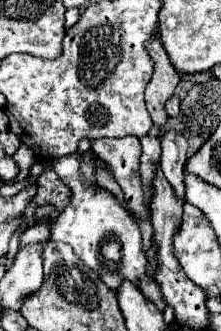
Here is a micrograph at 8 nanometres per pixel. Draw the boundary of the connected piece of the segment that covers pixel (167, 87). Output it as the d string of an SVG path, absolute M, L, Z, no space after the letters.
M158 36L150 42L150 56L154 60L154 76L146 86L146 108L154 126L164 130L168 122L164 104L174 94L174 88L180 82L180 76L178 72L174 72L174 66L170 64Z

